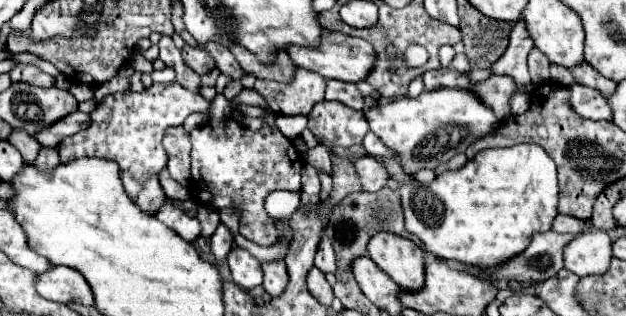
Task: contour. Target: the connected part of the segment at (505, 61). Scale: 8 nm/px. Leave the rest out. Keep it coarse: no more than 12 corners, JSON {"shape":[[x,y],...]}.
{"shape":[[522,21],[510,33],[506,51],[490,67],[532,91],[526,57],[532,39]]}

